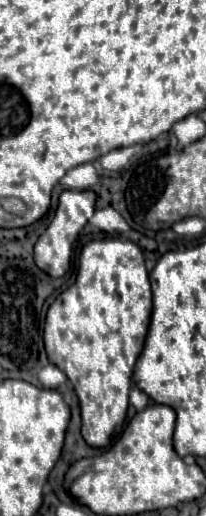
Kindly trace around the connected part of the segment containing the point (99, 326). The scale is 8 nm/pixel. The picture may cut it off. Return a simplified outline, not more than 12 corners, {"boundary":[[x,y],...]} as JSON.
{"boundary":[[96,239],[47,309],[81,433],[125,424],[152,307],[141,249]]}

